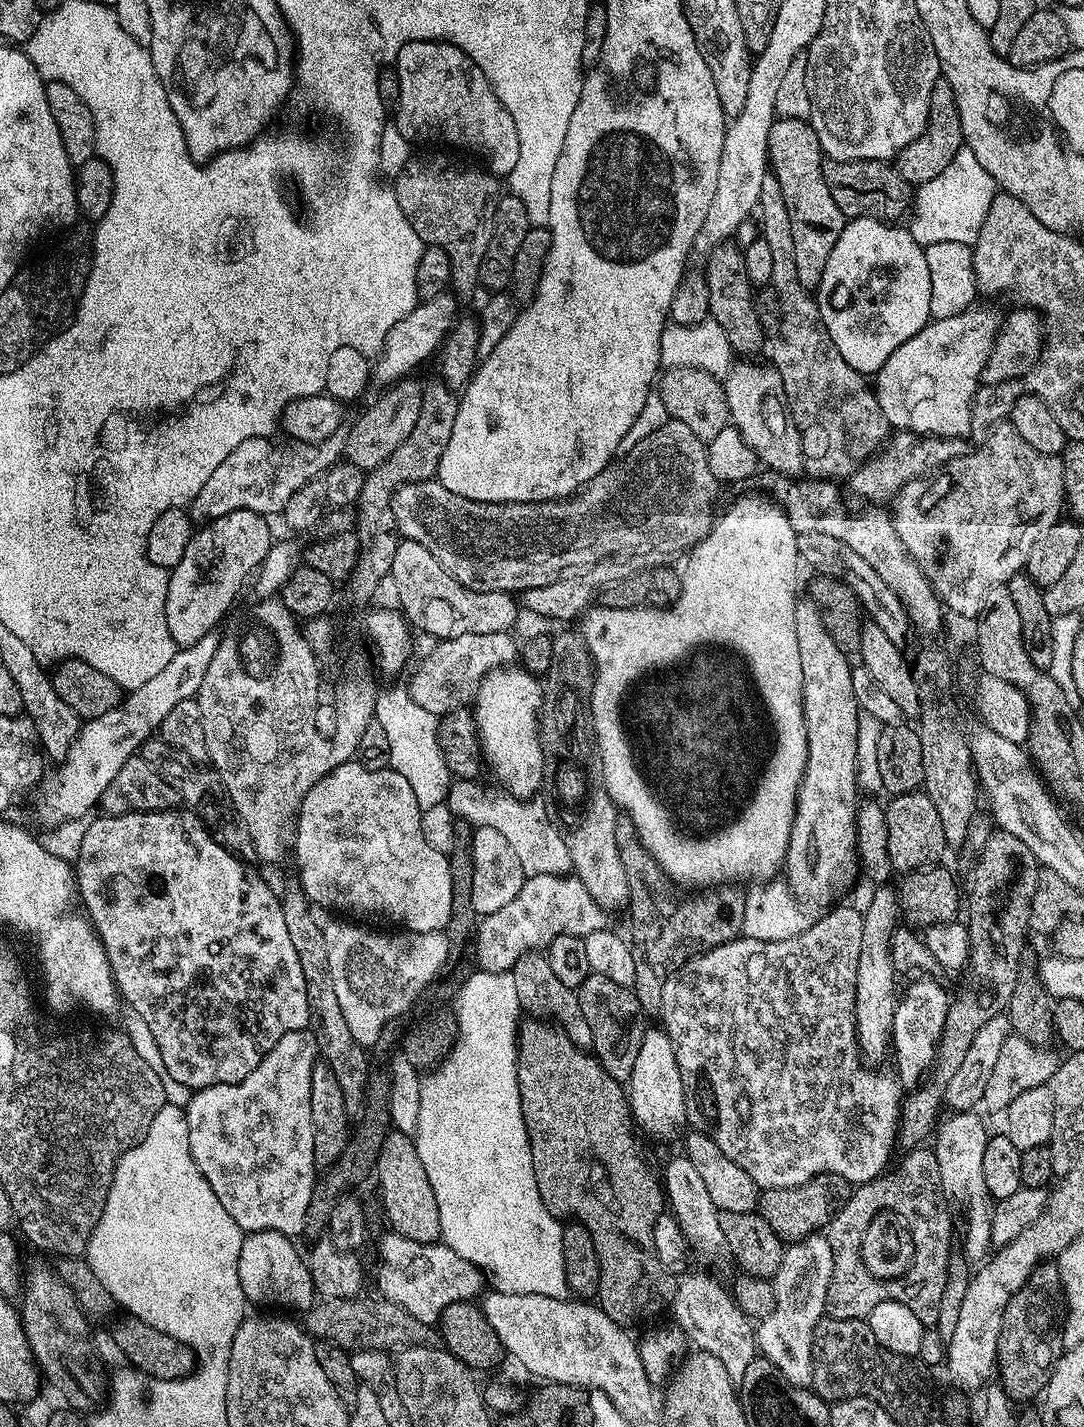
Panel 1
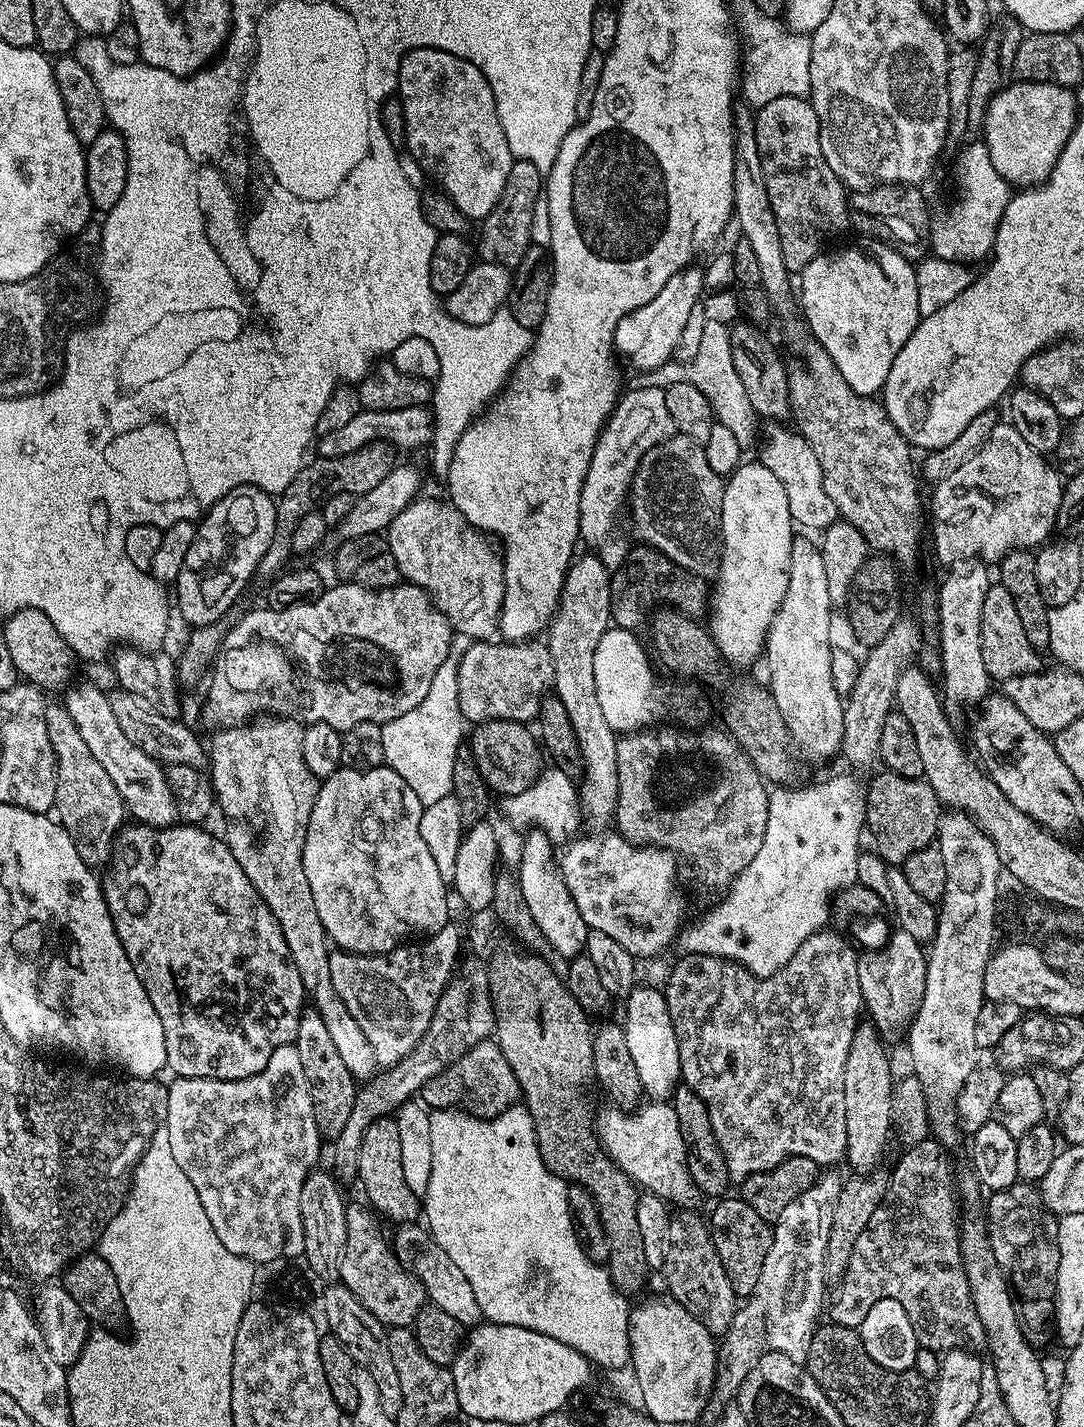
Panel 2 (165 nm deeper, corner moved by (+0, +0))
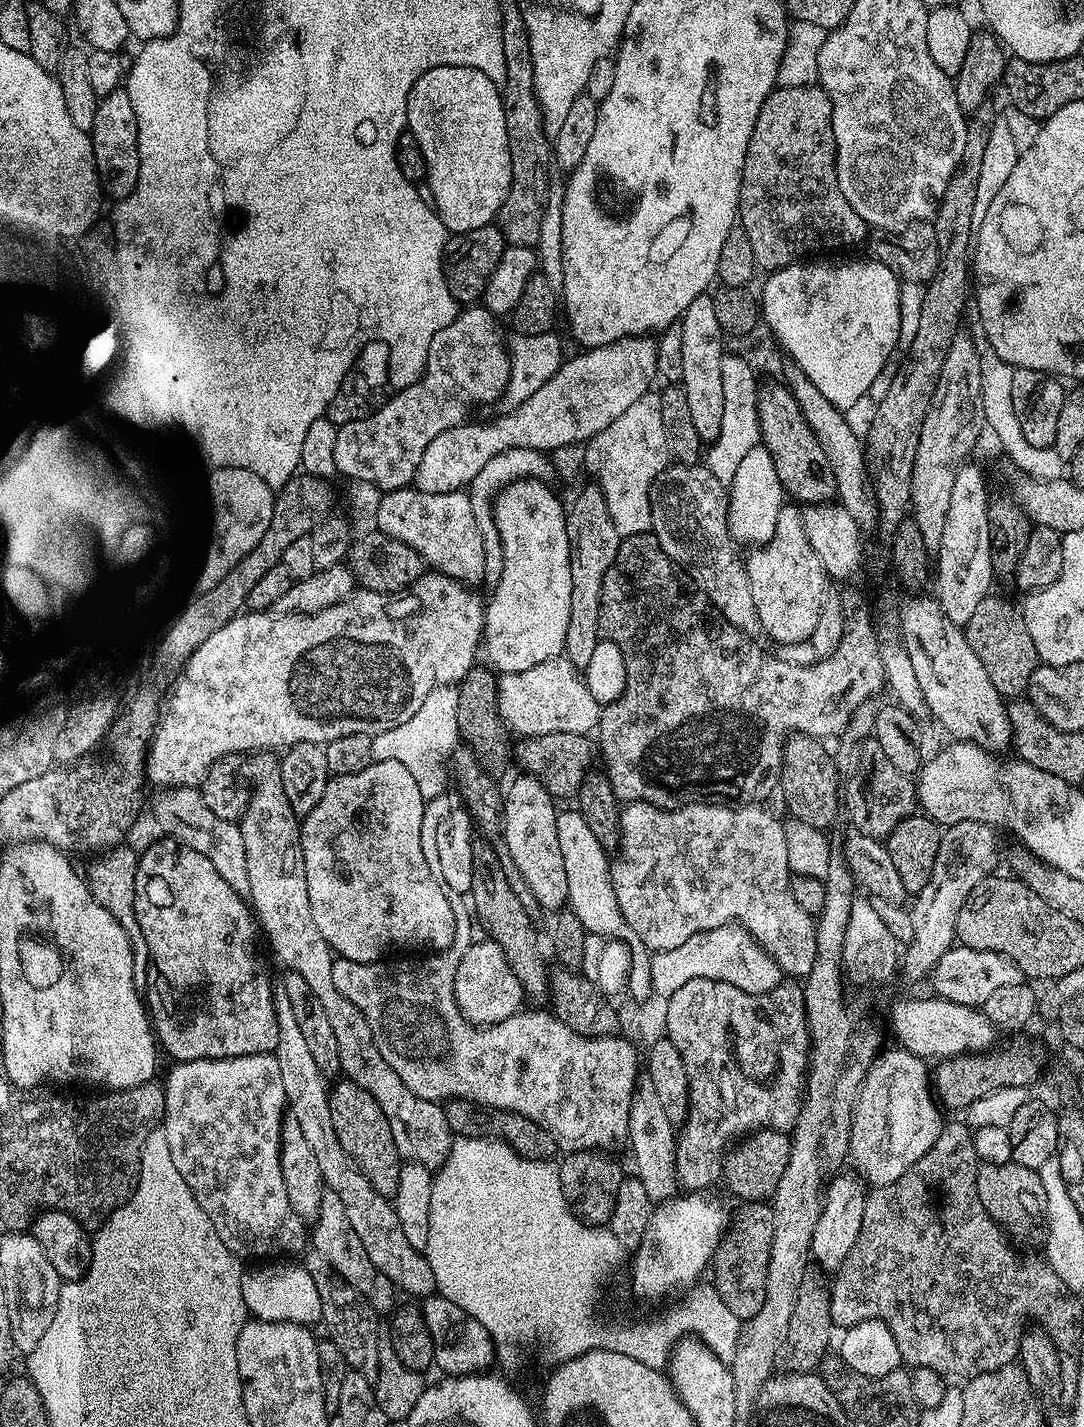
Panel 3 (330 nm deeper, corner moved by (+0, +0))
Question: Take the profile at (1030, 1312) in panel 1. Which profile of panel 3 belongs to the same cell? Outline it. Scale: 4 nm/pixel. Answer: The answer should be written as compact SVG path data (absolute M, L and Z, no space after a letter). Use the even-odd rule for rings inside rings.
M980 1164L976 1169L978 1198L992 1221L1009 1237L1032 1236L1046 1224L1046 1205L1039 1171L1017 1164Z

